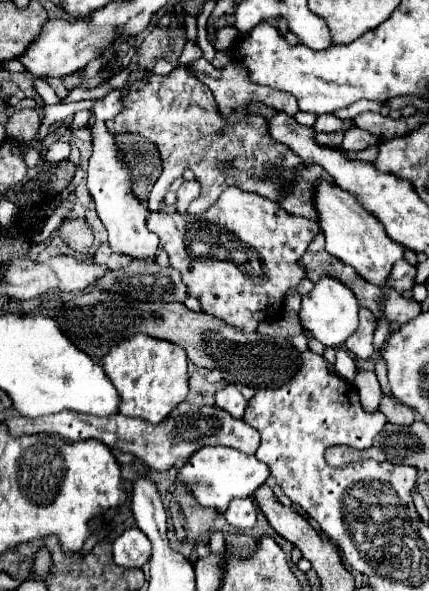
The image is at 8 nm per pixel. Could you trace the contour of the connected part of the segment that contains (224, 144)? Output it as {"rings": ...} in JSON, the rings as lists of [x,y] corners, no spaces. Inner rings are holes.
{"rings":[[[177,66],[166,75],[152,71],[147,71],[146,75],[146,80],[132,82],[130,92],[124,96],[124,110],[108,120],[106,126],[114,134],[140,134],[158,146],[163,168],[148,198],[152,212],[162,210],[170,184],[182,177],[186,169],[192,170],[202,186],[198,196],[200,210],[196,214],[202,214],[218,198],[228,178],[232,186],[268,196],[274,202],[280,200],[280,194],[288,192],[294,180],[292,168],[302,166],[302,160],[268,136],[268,122],[264,116],[250,114],[246,122],[238,124],[224,120],[214,104],[210,88],[204,88],[187,66]],[[196,84],[202,84],[202,88],[196,88]],[[204,110],[210,110],[210,114],[204,114]]]}

